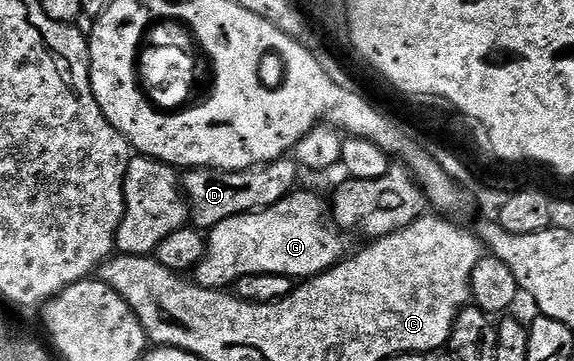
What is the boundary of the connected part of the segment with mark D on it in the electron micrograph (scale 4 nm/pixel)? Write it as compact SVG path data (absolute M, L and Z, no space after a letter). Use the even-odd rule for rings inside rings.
M293 157L278 158L251 170L208 170L190 168L181 175L182 192L190 208L193 225L203 232L237 214L252 214L275 206L282 198L294 193L299 185L300 167Z

